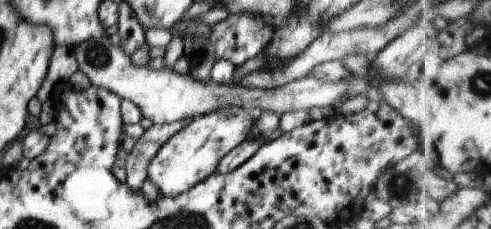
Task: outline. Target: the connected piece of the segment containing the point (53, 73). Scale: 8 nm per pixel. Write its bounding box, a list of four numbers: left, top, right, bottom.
[36,47,77,102]

